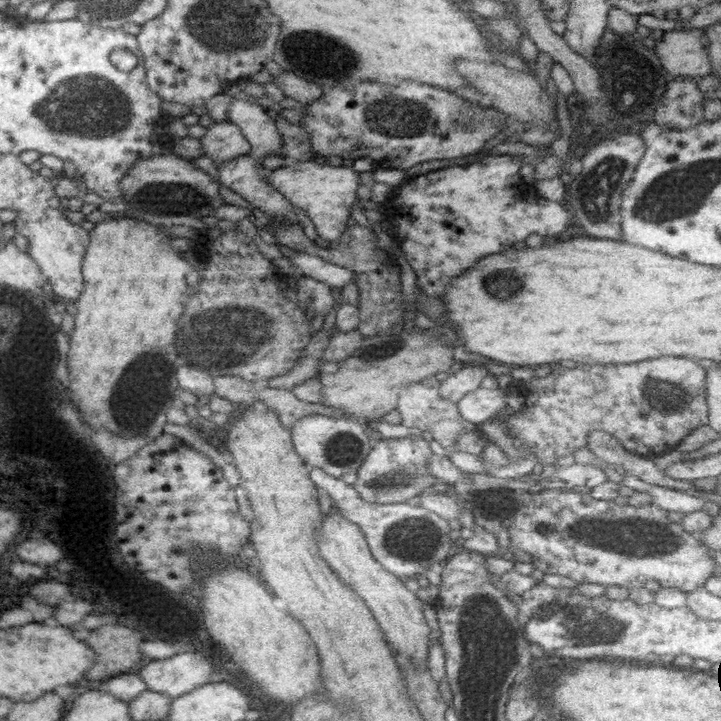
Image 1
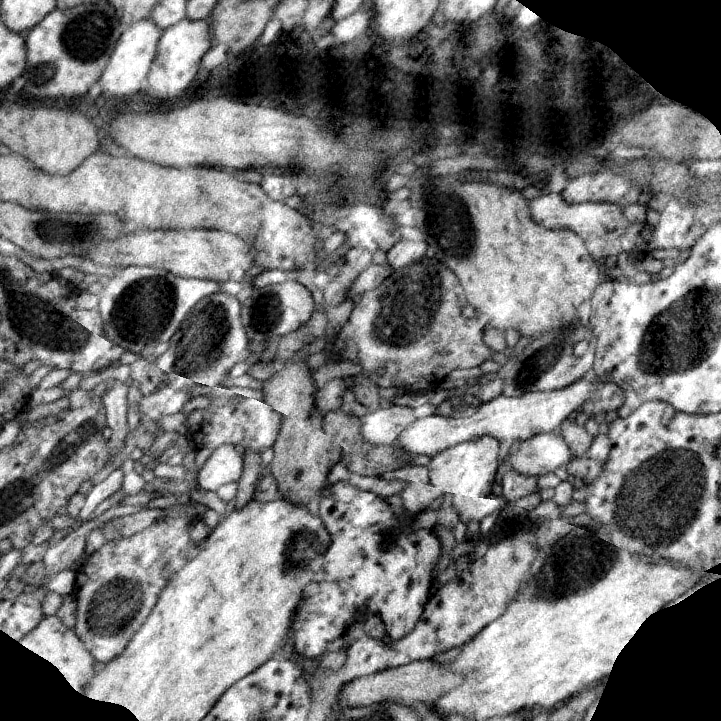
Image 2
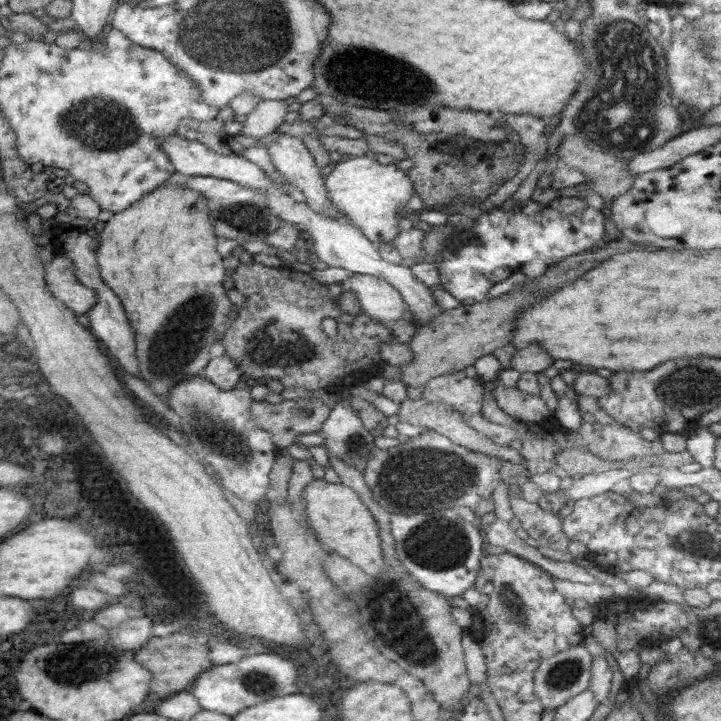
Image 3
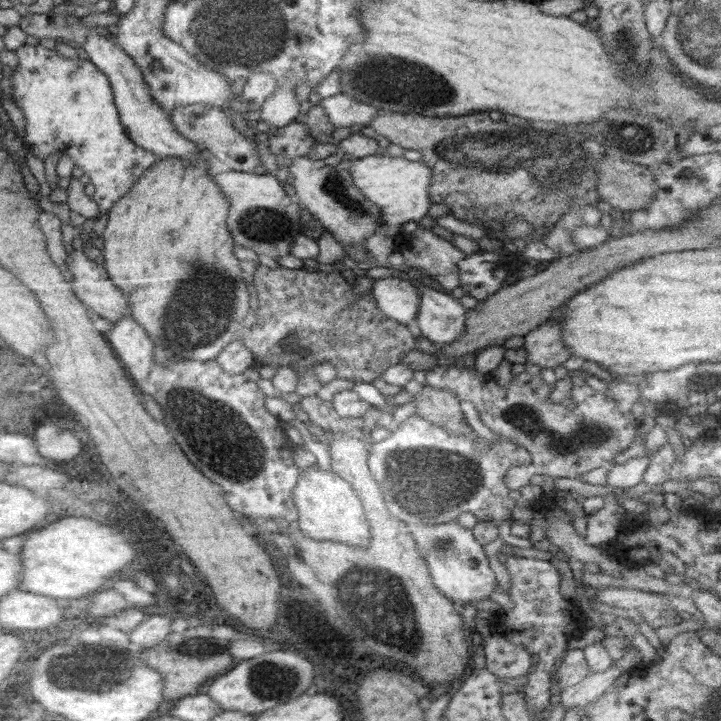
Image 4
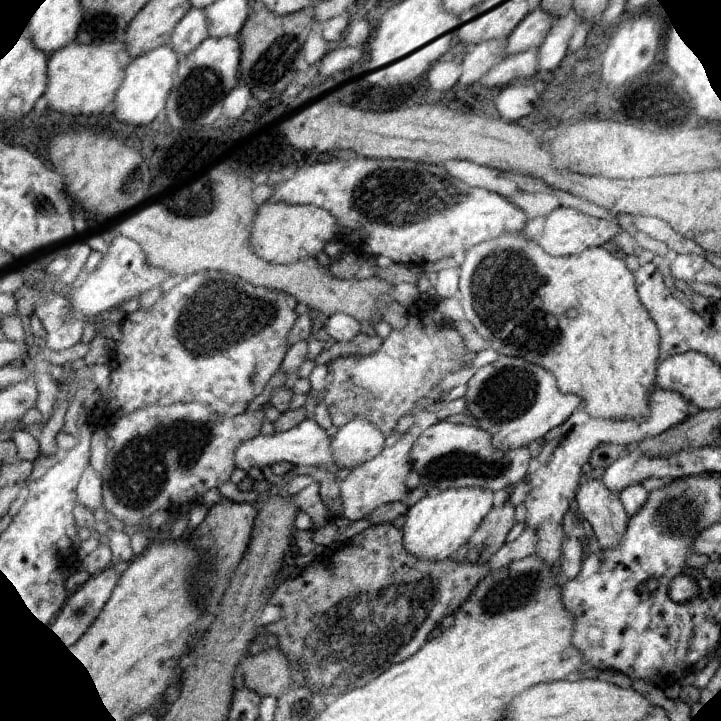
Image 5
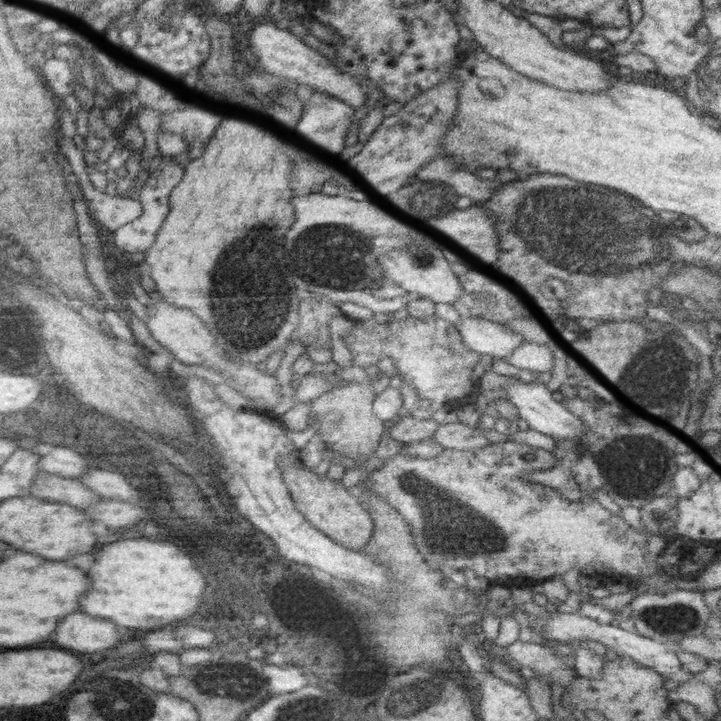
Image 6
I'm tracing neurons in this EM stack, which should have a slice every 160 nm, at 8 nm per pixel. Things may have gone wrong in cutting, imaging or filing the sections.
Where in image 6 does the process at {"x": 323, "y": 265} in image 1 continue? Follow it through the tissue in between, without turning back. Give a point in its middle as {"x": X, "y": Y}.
{"x": 484, "y": 337}

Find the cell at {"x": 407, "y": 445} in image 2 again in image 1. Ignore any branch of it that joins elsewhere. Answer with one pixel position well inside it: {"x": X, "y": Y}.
{"x": 245, "y": 176}

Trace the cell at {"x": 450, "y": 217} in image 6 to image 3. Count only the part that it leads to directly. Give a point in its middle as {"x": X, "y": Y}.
{"x": 370, "y": 194}

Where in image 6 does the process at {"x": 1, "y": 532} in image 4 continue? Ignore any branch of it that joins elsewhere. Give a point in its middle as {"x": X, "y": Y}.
{"x": 29, "y": 523}

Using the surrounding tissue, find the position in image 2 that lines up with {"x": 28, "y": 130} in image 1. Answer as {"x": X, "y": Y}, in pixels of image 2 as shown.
{"x": 705, "y": 269}

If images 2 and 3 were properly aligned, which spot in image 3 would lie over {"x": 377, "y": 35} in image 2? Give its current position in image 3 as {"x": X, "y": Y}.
{"x": 73, "y": 552}

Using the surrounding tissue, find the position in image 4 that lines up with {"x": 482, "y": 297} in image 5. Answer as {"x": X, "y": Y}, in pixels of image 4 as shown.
{"x": 232, "y": 313}

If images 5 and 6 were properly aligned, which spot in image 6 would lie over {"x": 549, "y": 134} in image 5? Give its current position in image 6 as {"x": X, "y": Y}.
{"x": 93, "y": 404}

